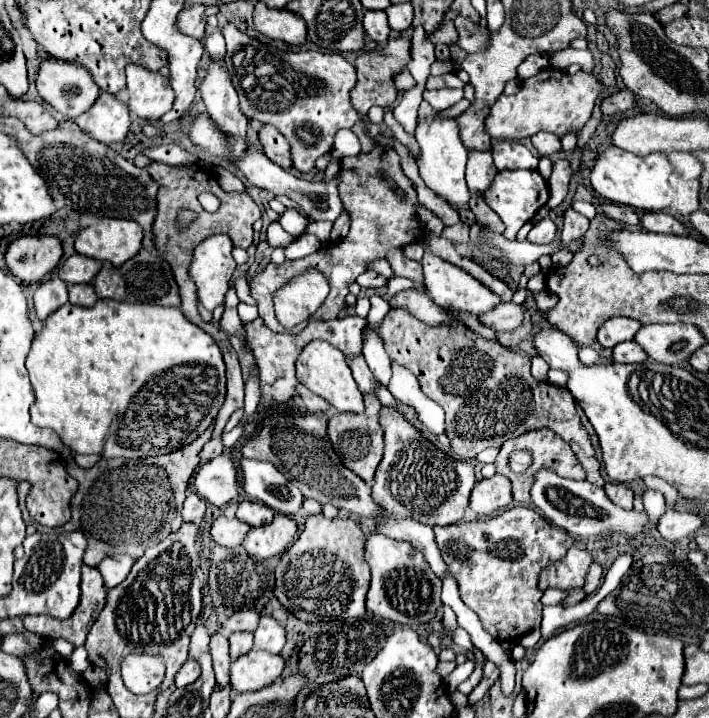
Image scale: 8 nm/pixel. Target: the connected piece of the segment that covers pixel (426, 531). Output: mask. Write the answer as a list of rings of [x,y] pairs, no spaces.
[[[384,515],[384,519],[374,519],[374,523],[376,523],[378,533],[382,533],[390,539],[396,539],[396,541],[412,543],[424,555],[430,569],[440,579],[450,575],[448,565],[444,563],[444,559],[442,559],[442,555],[436,547],[434,531],[432,531],[430,525],[424,525],[424,523],[418,523],[418,521],[412,521],[412,519],[398,519],[394,515]]]

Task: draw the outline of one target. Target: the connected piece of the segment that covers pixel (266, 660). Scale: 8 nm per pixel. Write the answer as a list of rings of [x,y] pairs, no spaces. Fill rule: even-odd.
[[[248,651],[232,661],[230,667],[230,687],[236,693],[256,691],[282,675],[284,659],[280,655],[272,655],[268,651]]]

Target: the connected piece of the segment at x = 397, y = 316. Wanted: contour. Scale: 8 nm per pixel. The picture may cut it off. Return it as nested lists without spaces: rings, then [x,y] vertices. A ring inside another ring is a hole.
[[[390,309],[378,325],[378,331],[390,359],[408,367],[418,377],[422,393],[444,409],[446,435],[452,441],[452,451],[460,459],[474,459],[482,449],[500,447],[506,439],[536,427],[550,427],[572,447],[586,471],[586,481],[604,487],[590,435],[580,423],[572,393],[548,381],[538,383],[530,373],[528,355],[520,355],[498,341],[484,339],[462,323],[430,327],[404,309]]]

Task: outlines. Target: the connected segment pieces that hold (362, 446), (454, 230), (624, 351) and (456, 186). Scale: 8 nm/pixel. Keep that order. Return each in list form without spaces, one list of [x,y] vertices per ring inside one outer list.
[[[364,393],[364,413],[362,415],[354,415],[354,413],[336,413],[330,421],[328,421],[328,437],[334,445],[334,451],[340,455],[342,463],[354,471],[358,477],[362,477],[368,485],[372,485],[374,481],[374,471],[382,459],[382,449],[384,449],[384,441],[382,441],[382,429],[378,423],[378,413],[380,413],[380,401],[374,393]]]
[[[462,222],[451,227],[445,227],[442,236],[455,244],[466,243],[469,241],[470,227]]]
[[[624,341],[624,343],[618,343],[612,351],[612,359],[616,363],[642,363],[648,359],[648,355],[644,353],[644,349],[634,343],[634,341]]]
[[[423,100],[418,109],[418,125],[416,125],[416,141],[420,145],[420,177],[424,183],[444,201],[448,201],[454,207],[466,207],[470,201],[470,193],[464,179],[466,169],[466,147],[460,141],[458,135],[458,123],[456,119],[440,117],[438,111],[434,111],[430,104]]]

